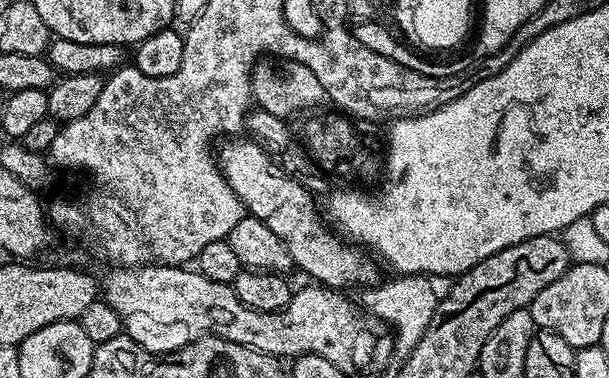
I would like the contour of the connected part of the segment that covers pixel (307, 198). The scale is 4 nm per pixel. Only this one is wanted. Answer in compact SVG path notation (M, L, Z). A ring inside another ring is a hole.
M225 138L220 141L215 157L226 183L242 201L246 213L259 218L259 222L266 224L271 234L287 246L287 254L291 254L294 265L313 279L310 281L338 290L362 290L374 287L382 279L378 261L368 251L346 242L317 221L314 193L287 175L268 151L248 138Z

